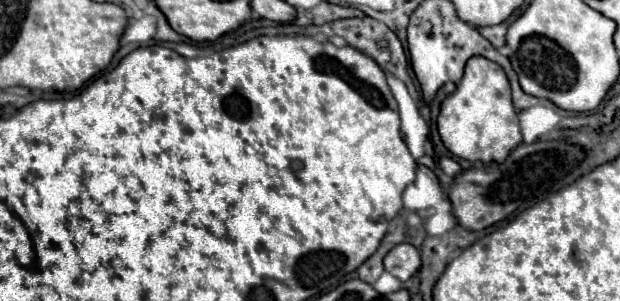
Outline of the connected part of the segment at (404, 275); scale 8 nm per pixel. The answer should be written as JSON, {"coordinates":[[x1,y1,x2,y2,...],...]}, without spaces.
{"coordinates":[[396,244,386,256,384,256,384,268,406,282,410,276,414,276,420,270,420,252,412,244]]}

